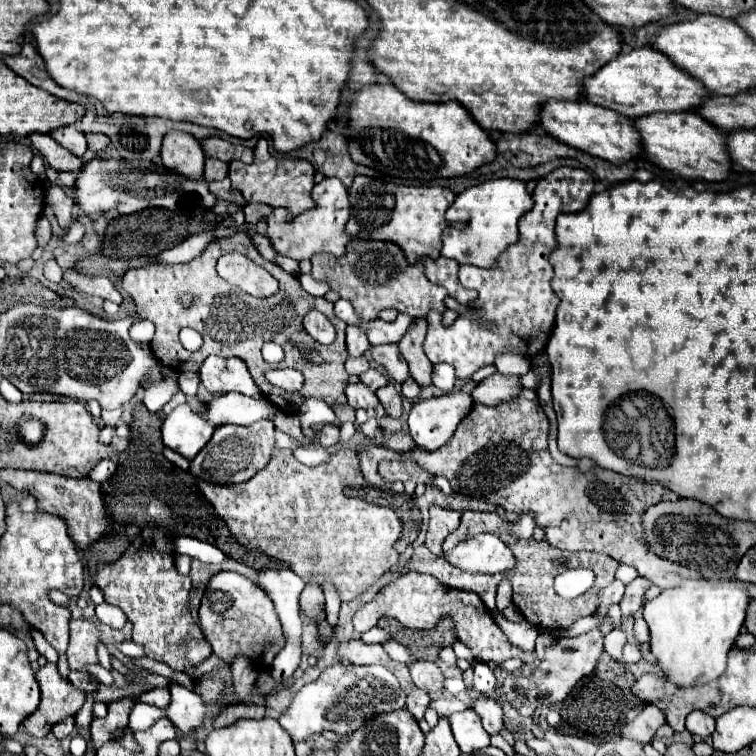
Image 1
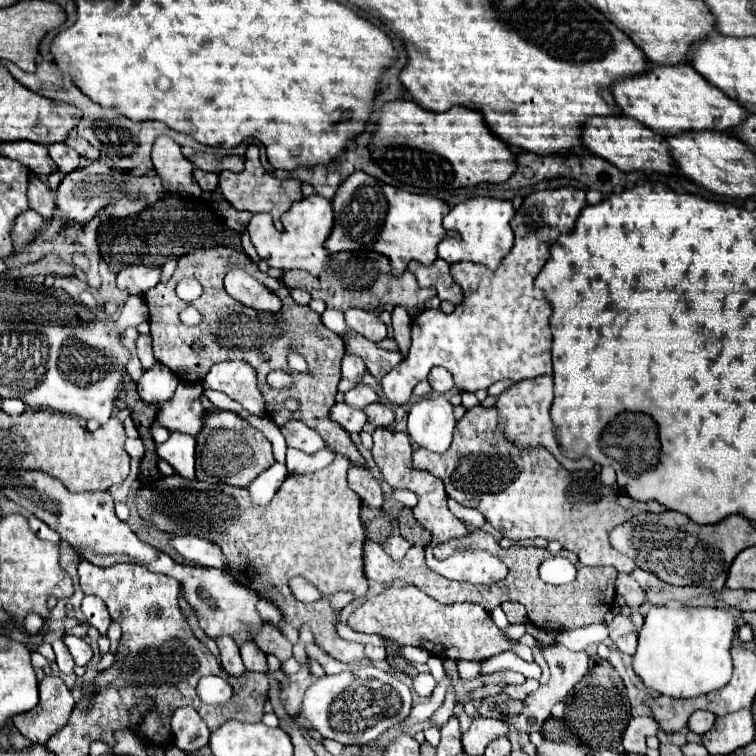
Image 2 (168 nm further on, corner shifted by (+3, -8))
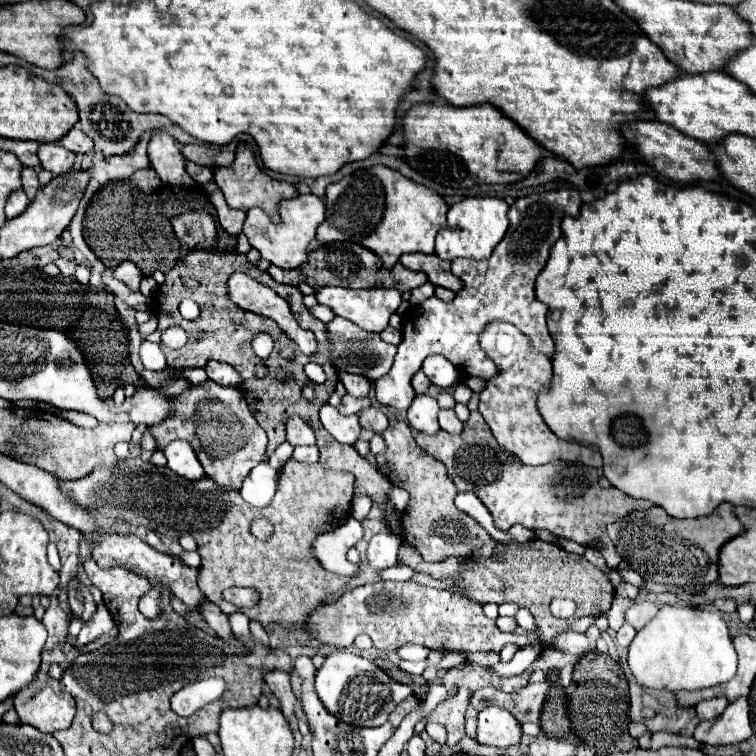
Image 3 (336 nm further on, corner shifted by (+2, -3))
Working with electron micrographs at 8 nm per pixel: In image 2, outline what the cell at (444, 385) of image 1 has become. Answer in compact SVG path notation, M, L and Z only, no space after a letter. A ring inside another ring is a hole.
M432 367L432 371L428 373L428 383L432 385L434 391L438 391L438 393L442 393L442 395L454 389L452 375L450 375L444 367Z

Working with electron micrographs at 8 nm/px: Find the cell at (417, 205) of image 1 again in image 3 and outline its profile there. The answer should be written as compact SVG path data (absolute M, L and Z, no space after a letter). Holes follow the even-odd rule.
M371 166L365 170L355 170L353 174L341 178L327 186L327 216L317 228L317 246L331 242L357 242L375 252L385 268L393 268L399 256L409 252L435 252L435 236L445 228L447 204L445 200L425 188L423 184L411 182L399 172L387 166Z

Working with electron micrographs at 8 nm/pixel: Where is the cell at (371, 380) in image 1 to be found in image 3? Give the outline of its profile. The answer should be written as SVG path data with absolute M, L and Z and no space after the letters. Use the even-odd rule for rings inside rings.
M345 394L345 396L343 396L343 402L341 402L341 406L339 406L339 412L341 412L341 414L357 414L359 410L363 410L363 408L367 408L367 406L371 406L371 398L369 398L369 396L357 398L357 396Z

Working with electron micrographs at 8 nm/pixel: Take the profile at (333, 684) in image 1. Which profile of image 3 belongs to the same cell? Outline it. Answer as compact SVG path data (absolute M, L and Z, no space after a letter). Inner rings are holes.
M337 650L327 656L325 664L317 670L315 692L323 702L323 706L327 708L327 712L333 714L337 720L351 726L369 726L369 728L387 722L395 706L413 696L407 684L395 682L373 662L345 650Z

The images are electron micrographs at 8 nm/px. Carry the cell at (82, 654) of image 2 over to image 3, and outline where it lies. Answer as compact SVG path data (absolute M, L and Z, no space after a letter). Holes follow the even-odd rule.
M99 604L99 606L97 606L95 616L93 616L89 622L85 622L85 624L83 624L83 628L81 628L79 636L77 636L75 648L83 648L85 644L89 644L89 642L97 640L99 636L107 634L113 626L115 626L115 624L113 624L113 618L111 618L109 610L105 608L105 604Z

